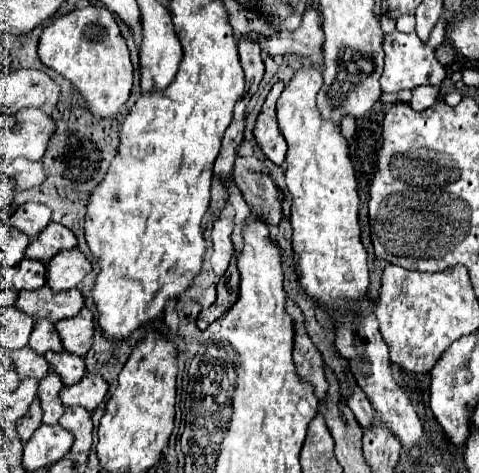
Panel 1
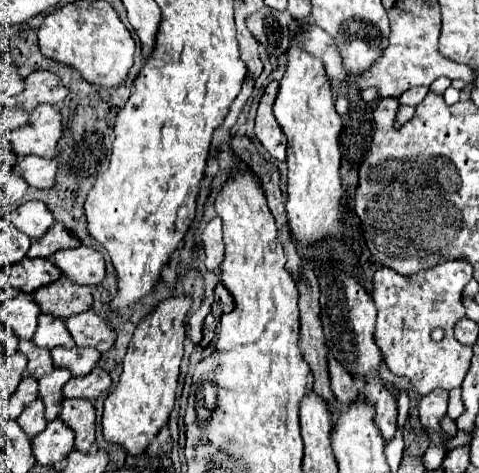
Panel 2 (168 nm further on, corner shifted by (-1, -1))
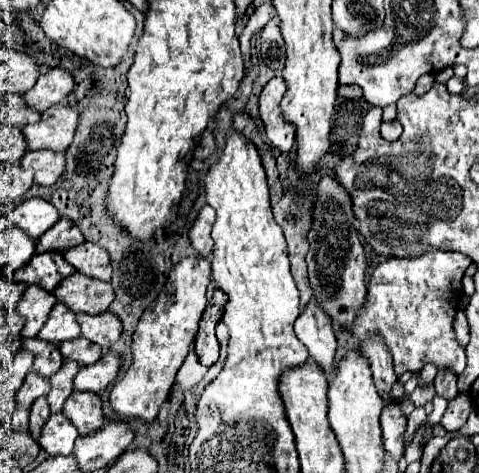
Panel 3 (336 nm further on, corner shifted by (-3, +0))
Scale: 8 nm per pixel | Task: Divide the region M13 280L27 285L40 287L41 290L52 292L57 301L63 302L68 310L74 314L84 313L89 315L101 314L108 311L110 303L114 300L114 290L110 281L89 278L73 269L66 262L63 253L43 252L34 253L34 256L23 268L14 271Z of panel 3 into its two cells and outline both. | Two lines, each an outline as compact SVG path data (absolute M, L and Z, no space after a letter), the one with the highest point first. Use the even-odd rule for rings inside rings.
M34 253L23 268L14 271L13 280L52 292L56 289L56 285L63 282L64 278L69 278L74 272L76 269L66 262L63 253Z
M78 271L56 285L52 294L74 314L89 315L108 311L115 297L110 281L89 278Z

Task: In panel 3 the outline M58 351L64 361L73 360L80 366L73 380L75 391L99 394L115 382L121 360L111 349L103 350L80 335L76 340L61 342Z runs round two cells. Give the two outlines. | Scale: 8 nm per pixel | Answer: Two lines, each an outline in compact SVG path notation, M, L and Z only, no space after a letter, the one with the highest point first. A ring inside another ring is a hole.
M79 336L76 340L67 340L58 345L62 359L73 360L80 367L95 364L102 357L104 350L87 338Z
M104 350L102 357L95 364L80 367L73 380L75 391L88 393L101 393L106 387L116 379L116 374L121 366L119 354L109 350Z

